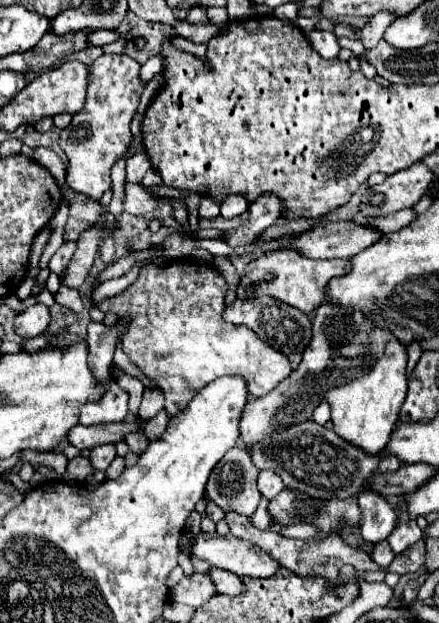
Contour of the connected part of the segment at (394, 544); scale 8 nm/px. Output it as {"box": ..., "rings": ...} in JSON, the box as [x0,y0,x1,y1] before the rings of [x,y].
{"box":[387,501,423,553],"rings":[[[401,501],[395,503],[395,509],[399,513],[399,519],[397,519],[397,527],[393,531],[393,537],[389,537],[387,541],[389,541],[391,549],[393,549],[393,553],[401,553],[409,545],[423,539],[423,531],[419,529],[417,521],[411,519],[409,513],[405,513],[405,505],[401,505]]]}

